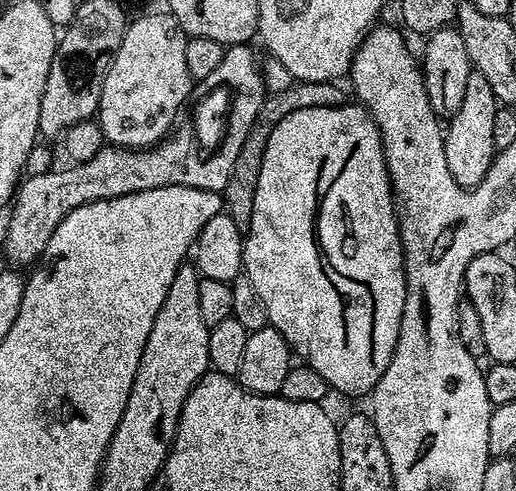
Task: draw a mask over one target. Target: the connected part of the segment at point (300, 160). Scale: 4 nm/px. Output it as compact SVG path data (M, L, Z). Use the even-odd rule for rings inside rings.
M346 103L335 107L303 107L303 111L291 111L269 131L269 138L263 143L261 166L257 169L257 186L253 189L253 210L249 213L249 229L244 234L245 264L244 276L251 279L255 295L264 303L269 324L283 335L290 350L297 353L304 364L309 365L329 384L330 390L346 393L349 397L372 394L379 379L391 363L391 355L399 339L399 327L403 319L405 302L405 256L401 250L401 236L397 226L397 208L393 205L393 188L385 162L383 143L379 127L373 116L360 103Z

